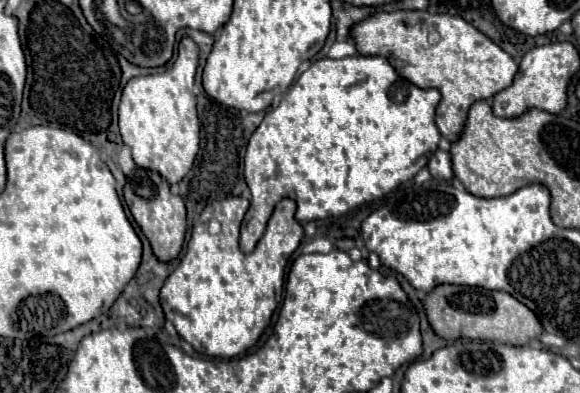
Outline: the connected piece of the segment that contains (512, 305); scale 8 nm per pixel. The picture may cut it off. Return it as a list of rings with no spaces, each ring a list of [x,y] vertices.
[[[438,285],[422,299],[422,307],[434,333],[442,339],[468,337],[468,339],[490,339],[508,345],[526,345],[538,339],[538,335],[542,333],[542,325],[538,323],[538,319],[534,319],[534,313],[504,291]]]

